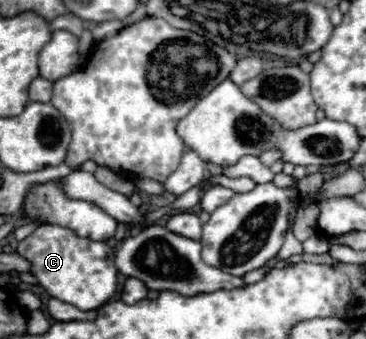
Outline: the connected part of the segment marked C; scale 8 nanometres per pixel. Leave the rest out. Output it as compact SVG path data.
M39 225L17 247L17 253L31 261L31 273L45 287L45 291L65 303L71 303L83 311L99 309L105 305L117 289L115 251L105 241L93 241L75 235L75 231L59 225Z

